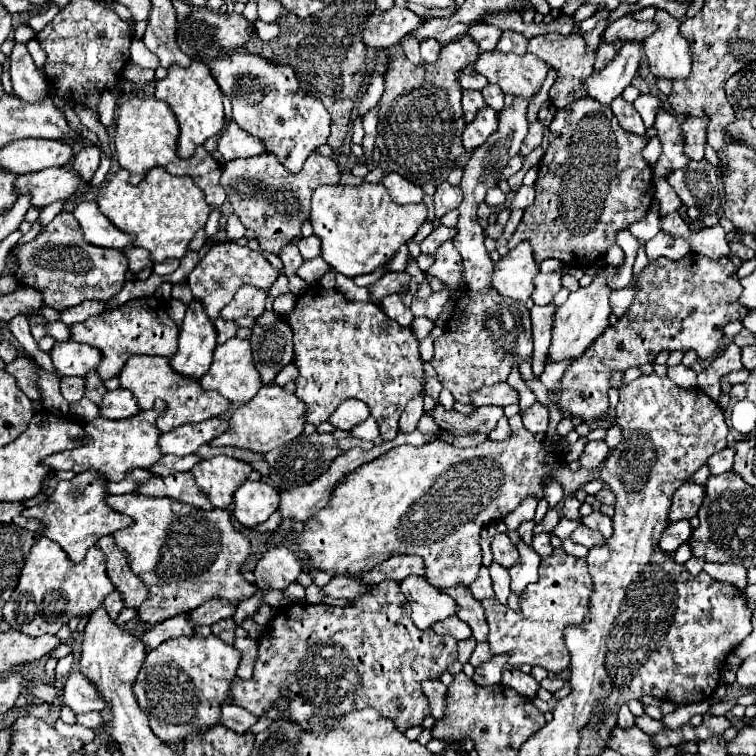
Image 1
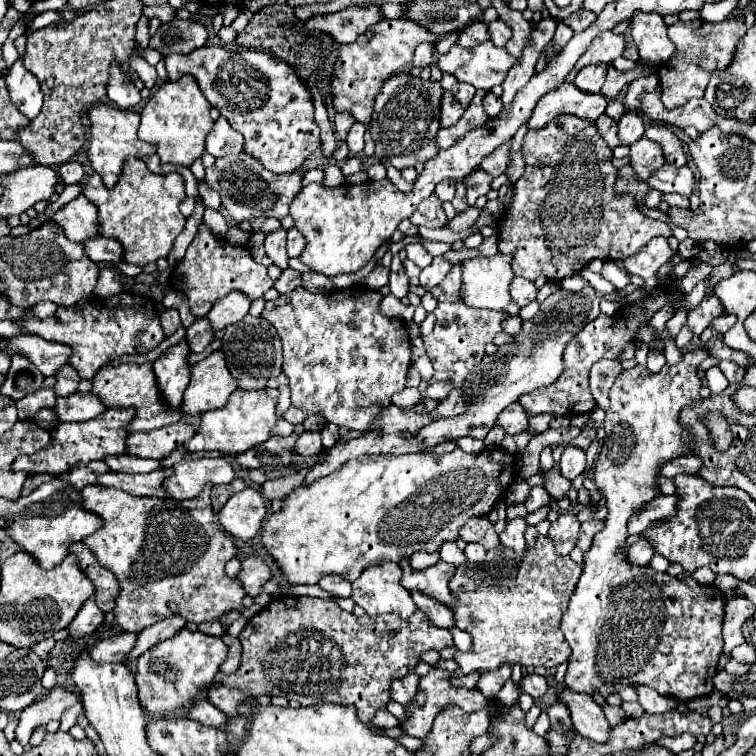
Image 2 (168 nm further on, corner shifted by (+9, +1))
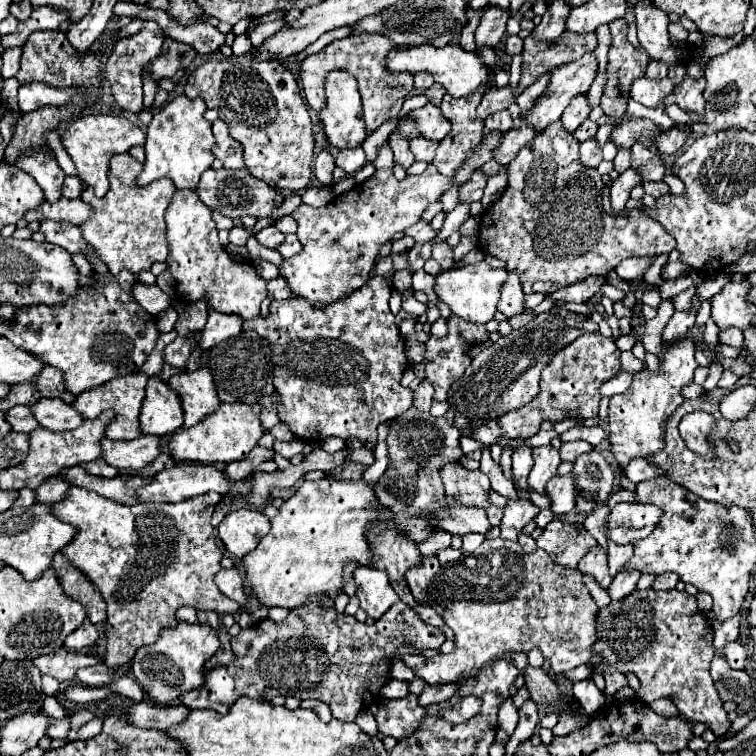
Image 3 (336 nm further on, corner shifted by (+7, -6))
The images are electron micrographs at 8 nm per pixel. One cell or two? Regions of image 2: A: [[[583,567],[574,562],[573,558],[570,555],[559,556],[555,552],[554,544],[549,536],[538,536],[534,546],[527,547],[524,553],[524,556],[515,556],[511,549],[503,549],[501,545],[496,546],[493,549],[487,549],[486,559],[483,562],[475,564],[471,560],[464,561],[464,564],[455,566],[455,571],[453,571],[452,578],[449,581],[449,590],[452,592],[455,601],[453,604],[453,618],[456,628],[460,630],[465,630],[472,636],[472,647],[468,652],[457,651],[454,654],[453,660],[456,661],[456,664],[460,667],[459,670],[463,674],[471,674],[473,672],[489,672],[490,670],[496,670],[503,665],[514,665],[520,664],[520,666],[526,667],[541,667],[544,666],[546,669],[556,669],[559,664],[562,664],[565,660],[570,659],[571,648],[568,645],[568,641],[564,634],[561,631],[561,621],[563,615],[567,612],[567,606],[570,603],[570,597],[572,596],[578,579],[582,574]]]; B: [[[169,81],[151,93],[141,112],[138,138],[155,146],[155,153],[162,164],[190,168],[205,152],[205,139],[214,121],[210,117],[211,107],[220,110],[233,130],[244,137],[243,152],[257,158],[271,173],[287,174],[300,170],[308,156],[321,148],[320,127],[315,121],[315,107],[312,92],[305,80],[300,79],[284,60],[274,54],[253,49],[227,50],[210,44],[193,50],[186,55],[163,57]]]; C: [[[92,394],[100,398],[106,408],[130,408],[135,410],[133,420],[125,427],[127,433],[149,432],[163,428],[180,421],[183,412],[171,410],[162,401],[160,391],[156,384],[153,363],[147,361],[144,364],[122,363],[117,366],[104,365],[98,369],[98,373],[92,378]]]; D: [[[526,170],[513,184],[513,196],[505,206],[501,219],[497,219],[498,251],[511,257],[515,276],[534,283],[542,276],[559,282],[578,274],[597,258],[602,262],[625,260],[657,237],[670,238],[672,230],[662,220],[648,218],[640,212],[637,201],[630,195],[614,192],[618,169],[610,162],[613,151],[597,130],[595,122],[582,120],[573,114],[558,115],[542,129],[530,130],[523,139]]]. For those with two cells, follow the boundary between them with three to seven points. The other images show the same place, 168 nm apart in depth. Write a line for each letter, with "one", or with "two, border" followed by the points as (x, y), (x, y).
A: one
B: two, border (169, 81), (176, 81), (182, 75), (190, 74), (211, 106)
C: one
D: one

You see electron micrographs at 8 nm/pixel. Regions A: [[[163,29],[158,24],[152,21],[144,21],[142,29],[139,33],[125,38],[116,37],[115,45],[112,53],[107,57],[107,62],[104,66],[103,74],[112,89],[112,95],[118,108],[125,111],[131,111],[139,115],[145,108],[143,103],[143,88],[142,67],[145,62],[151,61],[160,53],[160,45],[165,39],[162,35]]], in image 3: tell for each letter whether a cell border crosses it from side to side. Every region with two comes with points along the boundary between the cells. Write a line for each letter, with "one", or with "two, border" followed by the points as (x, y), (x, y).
A: one

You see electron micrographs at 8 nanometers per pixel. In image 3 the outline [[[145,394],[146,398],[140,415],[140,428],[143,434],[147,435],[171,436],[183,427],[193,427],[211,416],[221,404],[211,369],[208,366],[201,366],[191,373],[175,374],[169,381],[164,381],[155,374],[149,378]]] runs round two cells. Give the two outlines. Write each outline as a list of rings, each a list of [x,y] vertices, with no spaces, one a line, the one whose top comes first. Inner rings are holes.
[[[201,366],[191,373],[175,374],[170,378],[169,384],[182,399],[183,427],[190,428],[199,424],[220,408],[218,390],[208,366]]]
[[[155,374],[149,378],[145,394],[140,415],[143,434],[171,436],[183,428],[182,399],[180,394],[172,389],[169,381],[164,381]]]

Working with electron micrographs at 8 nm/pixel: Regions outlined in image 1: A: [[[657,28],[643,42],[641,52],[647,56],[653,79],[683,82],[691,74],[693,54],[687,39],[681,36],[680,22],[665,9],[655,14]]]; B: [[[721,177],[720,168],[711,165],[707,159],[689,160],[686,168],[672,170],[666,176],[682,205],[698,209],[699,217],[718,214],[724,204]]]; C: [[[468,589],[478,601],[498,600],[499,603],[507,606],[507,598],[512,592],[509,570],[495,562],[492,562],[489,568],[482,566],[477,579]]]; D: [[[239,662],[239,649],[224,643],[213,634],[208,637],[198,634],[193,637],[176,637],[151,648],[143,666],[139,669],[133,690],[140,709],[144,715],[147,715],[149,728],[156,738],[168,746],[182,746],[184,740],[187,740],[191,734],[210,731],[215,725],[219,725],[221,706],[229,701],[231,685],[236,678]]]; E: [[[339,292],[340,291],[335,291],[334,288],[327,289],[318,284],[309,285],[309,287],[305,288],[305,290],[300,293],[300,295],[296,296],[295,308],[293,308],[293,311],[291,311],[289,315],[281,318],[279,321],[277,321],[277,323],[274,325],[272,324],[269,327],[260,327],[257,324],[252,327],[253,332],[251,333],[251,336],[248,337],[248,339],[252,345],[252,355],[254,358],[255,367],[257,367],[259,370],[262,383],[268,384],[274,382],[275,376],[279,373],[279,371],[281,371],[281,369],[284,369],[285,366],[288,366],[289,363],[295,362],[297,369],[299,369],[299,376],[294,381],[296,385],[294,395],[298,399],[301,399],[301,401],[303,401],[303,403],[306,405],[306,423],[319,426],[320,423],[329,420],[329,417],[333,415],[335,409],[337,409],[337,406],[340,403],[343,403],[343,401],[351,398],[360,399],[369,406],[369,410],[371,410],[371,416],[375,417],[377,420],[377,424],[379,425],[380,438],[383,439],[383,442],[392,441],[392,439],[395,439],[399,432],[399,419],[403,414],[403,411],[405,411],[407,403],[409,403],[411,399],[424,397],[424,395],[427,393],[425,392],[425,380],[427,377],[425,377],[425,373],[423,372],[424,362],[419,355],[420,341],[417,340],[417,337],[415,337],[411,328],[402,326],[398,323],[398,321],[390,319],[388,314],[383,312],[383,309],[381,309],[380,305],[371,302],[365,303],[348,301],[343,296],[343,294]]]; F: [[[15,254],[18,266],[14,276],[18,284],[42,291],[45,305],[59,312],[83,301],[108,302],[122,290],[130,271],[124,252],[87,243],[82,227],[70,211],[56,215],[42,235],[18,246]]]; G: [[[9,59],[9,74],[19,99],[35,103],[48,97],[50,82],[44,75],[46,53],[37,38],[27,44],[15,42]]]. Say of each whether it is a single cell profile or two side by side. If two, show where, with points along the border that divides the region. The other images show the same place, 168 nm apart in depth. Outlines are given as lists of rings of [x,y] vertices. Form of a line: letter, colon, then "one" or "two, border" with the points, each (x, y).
A: one
B: one
C: two, border (488, 568), (492, 590), (496, 599)
D: one
E: two, border (284, 318), (292, 331), (294, 361)
F: one
G: two, border (26, 44), (26, 49), (34, 65), (43, 74)

